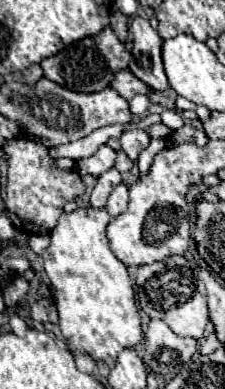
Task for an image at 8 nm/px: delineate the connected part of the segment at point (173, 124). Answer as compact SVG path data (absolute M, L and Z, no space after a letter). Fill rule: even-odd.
M167 110L167 112L163 112L163 114L161 114L161 120L163 120L165 126L169 126L169 128L173 128L173 130L179 130L179 128L185 124L185 120L181 118L181 114L179 114L177 110Z

